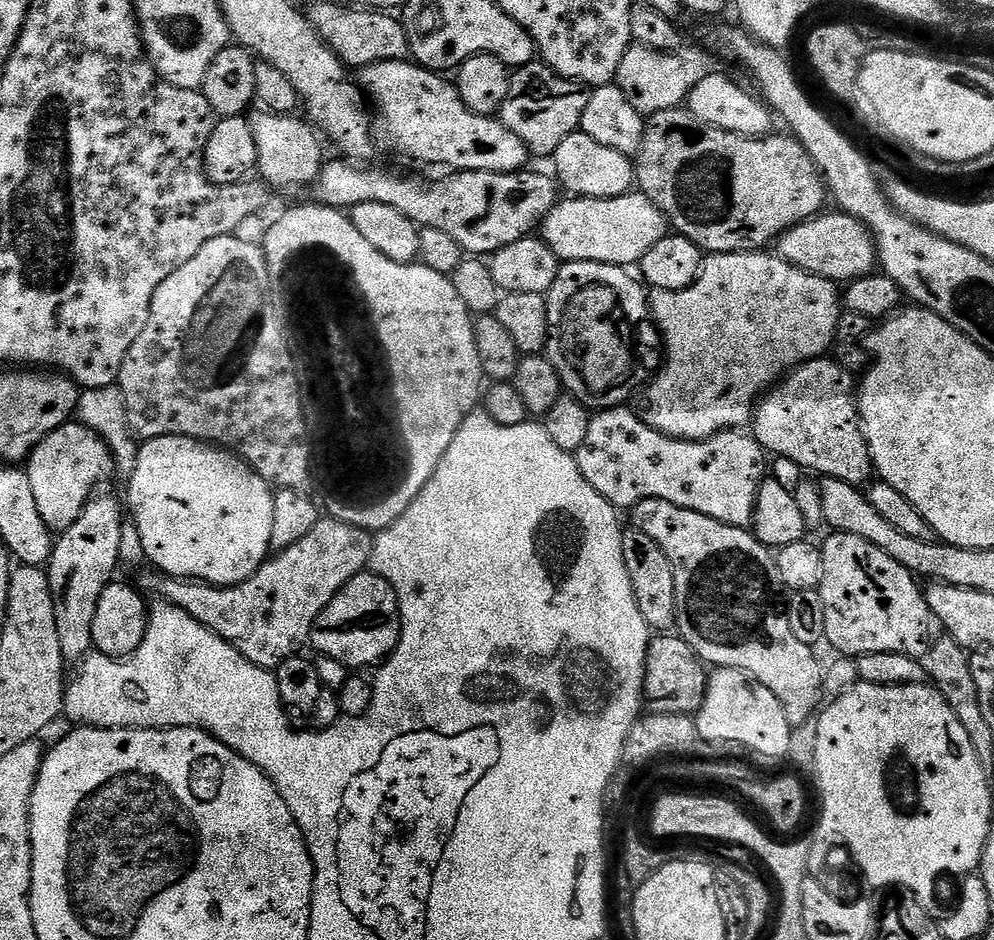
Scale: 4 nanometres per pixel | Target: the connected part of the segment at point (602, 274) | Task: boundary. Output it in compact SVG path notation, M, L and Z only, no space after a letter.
M569 260L561 263L558 278L554 278L554 286L546 294L547 358L554 366L554 370L558 370L563 391L578 402L582 402L589 410L627 405L645 383L644 364L640 361L640 348L636 345L636 339L640 336L640 327L643 326L644 319L647 321L650 316L650 296L645 285L628 272L631 271L627 267L618 264Z

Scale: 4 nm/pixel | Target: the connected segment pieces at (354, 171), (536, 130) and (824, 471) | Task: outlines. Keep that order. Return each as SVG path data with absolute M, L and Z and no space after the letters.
M339 158L340 160L329 159L324 167L320 169L320 175L316 177L314 191L316 191L315 199L323 204L325 208L338 208L341 210L350 210L356 204L362 202L382 202L382 206L394 206L394 210L398 210L398 214L406 214L406 218L410 218L420 228L433 228L434 230L446 230L446 234L450 234L450 238L454 238L454 242L458 242L458 246L462 246L465 253L471 254L476 258L484 258L493 252L497 252L502 246L510 246L510 242L518 242L523 236L533 235L541 227L544 217L550 214L550 210L558 203L558 184L551 175L543 176L540 172L528 172L529 170L521 170L518 172L457 172L455 170L444 174L441 180L419 180L416 176L403 176L400 172L383 172L380 168L368 168L367 163L353 162L347 158Z
M533 62L511 73L506 102L502 102L498 119L506 126L506 130L510 130L510 134L518 134L518 138L522 138L533 157L552 158L558 146L562 146L562 142L566 142L566 138L579 129L586 102L590 102L587 84L562 78L547 64Z
M835 359L807 360L769 388L755 405L750 432L765 453L788 458L809 473L817 472L812 473L817 477L838 478L857 486L873 479L870 450L860 429L858 384L853 373Z

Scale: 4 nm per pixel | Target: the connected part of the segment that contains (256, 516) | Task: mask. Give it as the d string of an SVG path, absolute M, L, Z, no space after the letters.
M163 436L162 438L145 440L139 445L136 454L136 465L126 478L126 484L128 484L126 508L130 513L130 520L136 523L136 536L140 539L140 548L144 551L145 558L152 563L149 565L165 576L174 576L182 580L198 580L205 584L215 584L217 586L241 584L243 580L253 576L263 566L264 561L268 559L273 551L272 539L270 538L270 529L274 526L274 489L272 485L265 482L248 465L247 460L241 460L239 456L219 446L213 446L189 436Z

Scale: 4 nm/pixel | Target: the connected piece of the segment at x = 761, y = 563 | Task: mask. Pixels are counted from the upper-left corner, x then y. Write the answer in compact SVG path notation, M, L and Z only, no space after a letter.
M658 498L638 502L630 509L630 516L631 527L654 538L670 562L676 599L675 631L695 650L701 661L716 668L737 668L762 682L762 686L766 686L766 690L782 702L782 710L786 710L786 718L794 726L817 715L821 707L820 696L825 695L826 668L812 653L815 652L813 645L800 641L794 630L790 630L786 589L778 574L775 555L767 546L749 529L723 524L714 518L706 518L706 514L686 510L682 506L674 506L674 502L662 502Z

